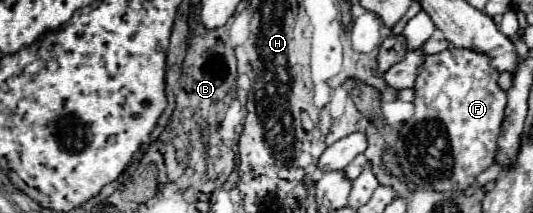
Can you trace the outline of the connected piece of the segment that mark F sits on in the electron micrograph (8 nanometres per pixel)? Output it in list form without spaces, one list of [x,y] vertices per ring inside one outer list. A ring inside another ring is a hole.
[[[448,48],[444,52],[426,56],[426,62],[420,68],[414,86],[416,112],[400,128],[398,138],[400,164],[404,168],[404,176],[408,178],[408,182],[412,182],[414,186],[430,186],[434,190],[466,188],[474,184],[478,174],[492,164],[506,108],[506,92],[500,88],[498,76],[500,72],[490,64],[490,56],[476,50]]]

